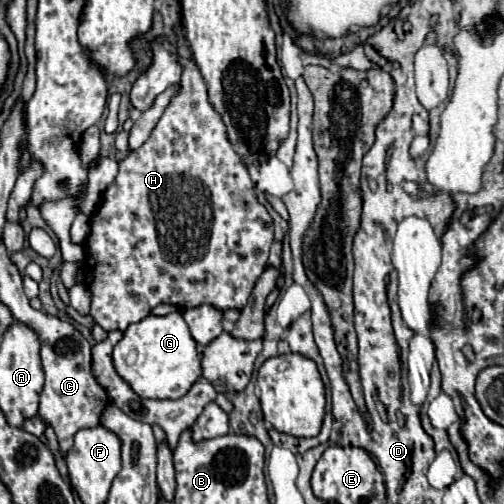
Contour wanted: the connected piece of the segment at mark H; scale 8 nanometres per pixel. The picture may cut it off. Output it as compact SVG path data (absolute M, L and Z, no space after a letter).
M179 58L181 66L183 66L183 78L179 82L179 94L171 100L171 104L167 106L167 110L163 112L161 120L157 122L157 126L153 128L149 140L137 148L137 150L129 150L129 154L125 158L119 160L119 174L113 180L113 184L103 192L99 206L95 208L95 212L89 218L89 236L83 244L85 248L85 262L83 262L83 278L87 282L87 288L91 292L91 316L93 320L107 332L111 330L125 330L131 322L139 322L139 318L145 318L157 304L167 302L167 304L175 304L181 310L187 310L187 306L199 306L199 302L211 302L213 306L219 306L221 310L227 308L243 308L247 304L247 298L259 278L259 274L263 274L265 266L267 266L267 256L269 256L269 248L273 244L273 224L271 224L271 216L265 210L265 206L259 204L255 190L253 190L253 182L251 176L247 172L247 166L243 164L241 156L233 150L233 144L227 138L227 128L223 124L223 120L219 118L219 114L215 112L209 94L207 94L207 86L197 70L197 66L191 60Z

